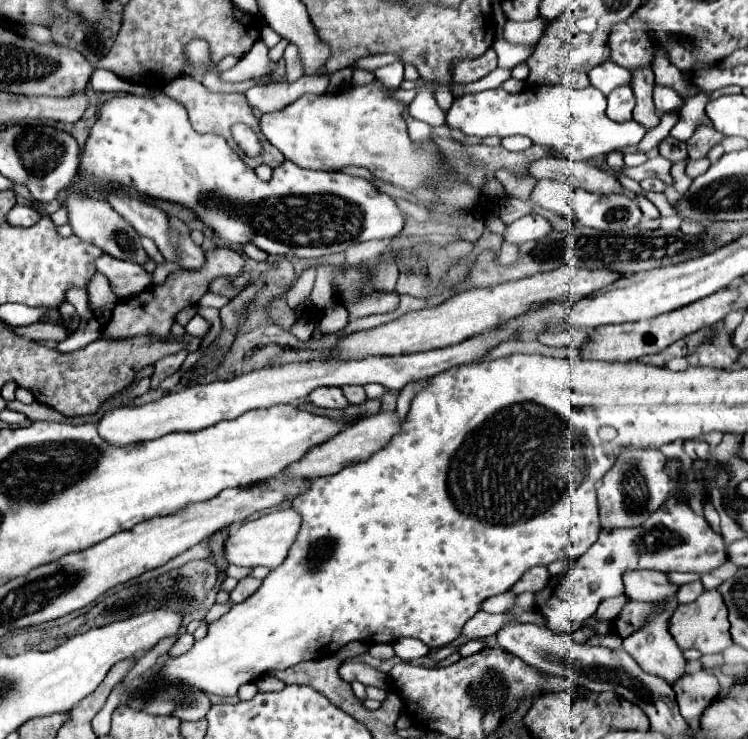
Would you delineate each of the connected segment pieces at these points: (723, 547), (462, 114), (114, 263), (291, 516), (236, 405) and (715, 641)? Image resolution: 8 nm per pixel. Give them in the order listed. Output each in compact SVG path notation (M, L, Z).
M672 495L656 513L652 513L652 517L636 529L616 529L612 533L600 533L598 541L588 549L588 553L584 553L580 559L576 559L570 567L570 571L560 579L558 587L556 587L556 577L548 581L548 585L536 593L536 607L542 613L542 617L546 619L546 627L552 629L554 633L560 633L560 629L564 629L562 633L574 633L582 627L584 619L588 619L590 615L596 613L600 601L608 599L608 597L616 597L620 593L624 593L624 585L622 585L622 573L626 569L656 569L656 571L692 571L692 573L708 573L718 569L722 563L728 561L728 545L724 541L724 537L720 533L716 533L708 521L694 513L692 509L688 509L688 505L680 505L680 501L676 501L676 495Z
M532 85L520 93L508 93L502 87L488 89L462 99L454 99L452 117L446 117L450 127L476 137L510 137L526 135L536 145L558 151L564 159L584 161L588 157L610 153L614 149L636 145L648 129L638 121L612 121L606 113L606 97L596 87L572 89L566 85Z
M102 255L96 261L96 269L108 277L110 287L118 299L126 299L136 293L142 293L152 285L152 277L144 271L144 267L130 261L120 261Z
M284 509L284 511L274 511L268 515L262 515L254 521L242 523L238 529L234 529L226 543L224 543L224 559L230 565L240 565L240 567L278 567L284 559L286 553L296 539L296 533L300 529L300 515L294 509Z
M490 331L484 335L476 335L458 345L432 349L424 353L412 355L396 355L396 357L366 357L360 361L302 361L288 363L280 367L264 367L260 371L250 371L246 375L234 377L232 381L214 381L208 385L190 385L176 391L166 393L162 399L146 403L146 405L126 405L106 413L106 417L98 423L98 433L108 445L126 447L132 443L142 443L148 439L158 439L166 433L174 431L200 431L210 425L216 425L224 419L236 419L250 409L272 407L276 403L292 403L310 395L318 387L344 387L344 385L366 385L380 383L386 389L402 389L410 381L418 381L424 377L434 377L454 365L464 365L480 355L484 355L490 347L496 347L498 341L506 339L508 331Z
M716 589L704 591L696 601L678 605L676 613L670 619L670 633L682 651L698 649L702 653L722 653L726 647L732 645L732 637L728 633L730 623L726 619L728 617L726 613L728 611L726 611L724 599L720 597L720 591Z

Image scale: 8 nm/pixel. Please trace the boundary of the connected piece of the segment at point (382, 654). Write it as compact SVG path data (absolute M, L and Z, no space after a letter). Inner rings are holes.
M390 643L372 645L372 647L368 649L368 653L370 653L372 657L378 657L378 659L390 659L390 657L394 657L394 649L392 649Z

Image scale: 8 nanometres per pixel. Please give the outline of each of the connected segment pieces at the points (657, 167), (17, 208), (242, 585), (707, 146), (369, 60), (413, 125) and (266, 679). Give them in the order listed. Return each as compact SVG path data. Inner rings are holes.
M654 155L640 167L632 167L632 169L624 167L624 175L632 177L634 181L642 181L642 179L648 179L648 177L660 177L668 187L672 187L674 179L670 175L670 165L672 163L668 159L664 159L662 155Z
M14 205L12 211L8 213L8 221L10 221L10 225L30 227L40 221L40 213L30 205Z
M248 575L248 577L244 577L244 579L240 579L238 581L238 585L236 585L236 589L230 593L230 599L232 599L232 603L240 603L240 601L244 601L246 597L250 597L258 587L262 585L262 581L260 579L256 579L256 577L252 577L252 575Z
M700 127L692 139L688 141L688 157L690 159L700 159L700 157L706 157L708 151L720 143L724 139L724 135L720 135L718 131L714 131L712 127Z
M386 53L386 55L368 55L368 57L362 57L362 59L356 63L356 67L364 67L364 69L370 69L370 71L376 71L378 67L388 65L388 63L392 63L392 61L398 61L398 59L400 59L398 53L396 53L396 55L390 55L390 53Z
M408 111L404 113L404 117L406 117L406 123L408 123L410 139L412 139L416 145L424 145L424 143L428 143L428 141L430 141L430 129L432 129L432 127L428 127L428 125L422 123L422 121L412 119L412 117L408 115Z
M264 675L256 681L256 687L258 687L258 691L280 691L280 689L284 689L284 683L276 677Z

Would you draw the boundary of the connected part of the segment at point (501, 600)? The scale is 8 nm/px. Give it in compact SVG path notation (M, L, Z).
M506 591L506 593L500 593L500 595L494 595L490 599L486 599L482 603L482 611L488 611L488 613L506 613L508 609L512 609L516 603L516 595L512 595L512 591Z

